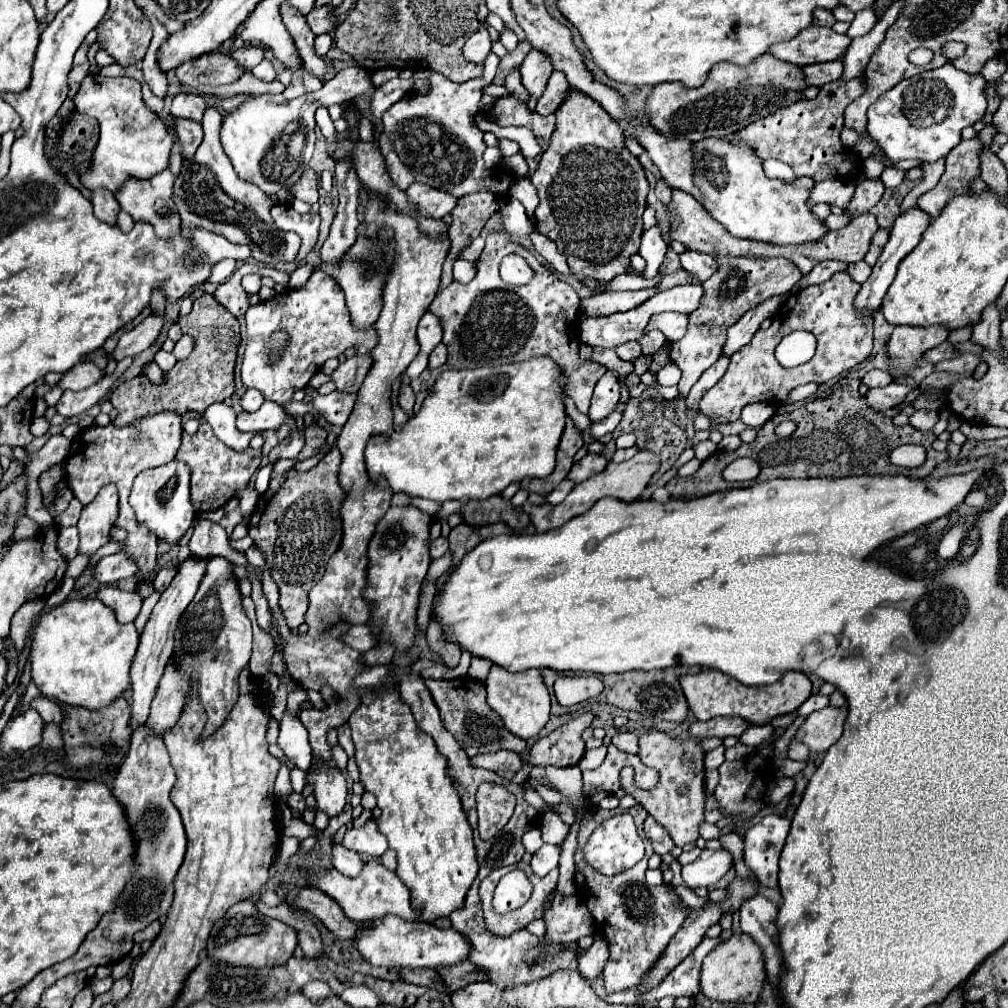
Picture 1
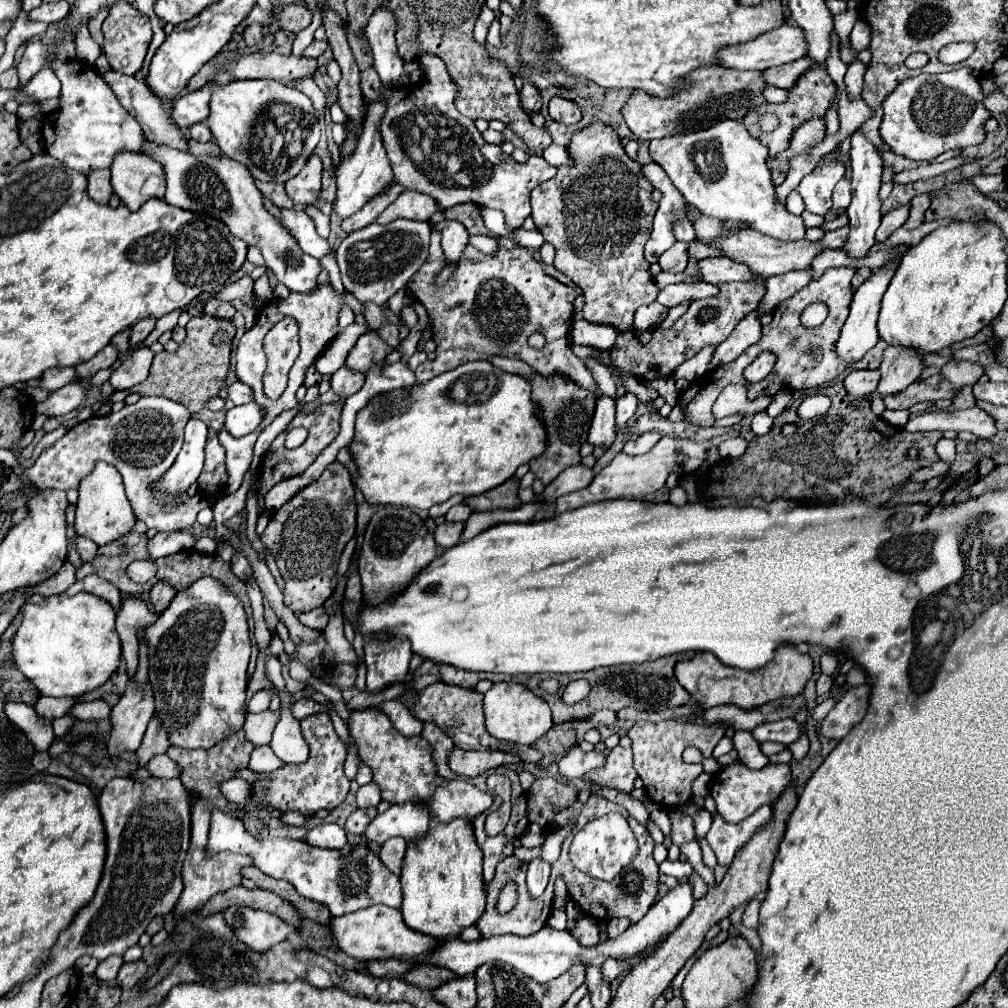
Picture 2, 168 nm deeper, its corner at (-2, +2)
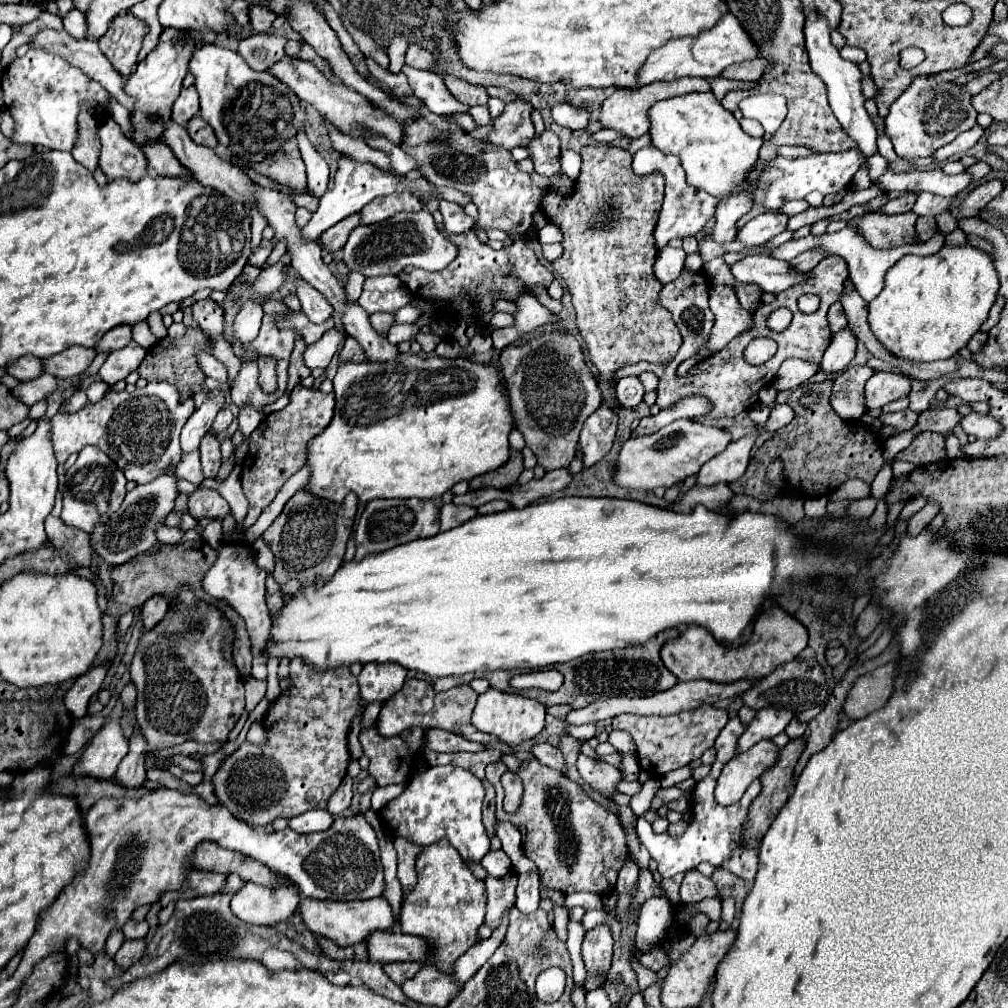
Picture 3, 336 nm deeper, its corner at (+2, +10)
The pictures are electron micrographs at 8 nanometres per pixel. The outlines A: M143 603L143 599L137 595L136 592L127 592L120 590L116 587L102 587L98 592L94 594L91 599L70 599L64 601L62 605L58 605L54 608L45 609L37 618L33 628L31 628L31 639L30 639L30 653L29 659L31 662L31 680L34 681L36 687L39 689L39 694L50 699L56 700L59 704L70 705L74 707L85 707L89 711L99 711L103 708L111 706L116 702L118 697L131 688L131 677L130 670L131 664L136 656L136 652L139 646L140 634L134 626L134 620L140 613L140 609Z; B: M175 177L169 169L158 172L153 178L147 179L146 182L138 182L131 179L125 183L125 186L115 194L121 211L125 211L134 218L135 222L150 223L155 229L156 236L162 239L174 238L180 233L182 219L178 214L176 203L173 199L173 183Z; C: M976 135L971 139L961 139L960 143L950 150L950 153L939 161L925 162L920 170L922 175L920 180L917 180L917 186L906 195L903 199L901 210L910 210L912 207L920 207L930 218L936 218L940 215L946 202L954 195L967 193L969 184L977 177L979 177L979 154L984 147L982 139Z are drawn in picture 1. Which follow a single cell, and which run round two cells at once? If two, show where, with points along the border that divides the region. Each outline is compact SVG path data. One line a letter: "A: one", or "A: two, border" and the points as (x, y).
A: two, border (93, 597), (106, 604), (115, 613), (120, 622), (132, 622)
B: one
C: two, border (945, 158), (942, 174), (931, 188), (925, 190), (916, 199), (917, 205)

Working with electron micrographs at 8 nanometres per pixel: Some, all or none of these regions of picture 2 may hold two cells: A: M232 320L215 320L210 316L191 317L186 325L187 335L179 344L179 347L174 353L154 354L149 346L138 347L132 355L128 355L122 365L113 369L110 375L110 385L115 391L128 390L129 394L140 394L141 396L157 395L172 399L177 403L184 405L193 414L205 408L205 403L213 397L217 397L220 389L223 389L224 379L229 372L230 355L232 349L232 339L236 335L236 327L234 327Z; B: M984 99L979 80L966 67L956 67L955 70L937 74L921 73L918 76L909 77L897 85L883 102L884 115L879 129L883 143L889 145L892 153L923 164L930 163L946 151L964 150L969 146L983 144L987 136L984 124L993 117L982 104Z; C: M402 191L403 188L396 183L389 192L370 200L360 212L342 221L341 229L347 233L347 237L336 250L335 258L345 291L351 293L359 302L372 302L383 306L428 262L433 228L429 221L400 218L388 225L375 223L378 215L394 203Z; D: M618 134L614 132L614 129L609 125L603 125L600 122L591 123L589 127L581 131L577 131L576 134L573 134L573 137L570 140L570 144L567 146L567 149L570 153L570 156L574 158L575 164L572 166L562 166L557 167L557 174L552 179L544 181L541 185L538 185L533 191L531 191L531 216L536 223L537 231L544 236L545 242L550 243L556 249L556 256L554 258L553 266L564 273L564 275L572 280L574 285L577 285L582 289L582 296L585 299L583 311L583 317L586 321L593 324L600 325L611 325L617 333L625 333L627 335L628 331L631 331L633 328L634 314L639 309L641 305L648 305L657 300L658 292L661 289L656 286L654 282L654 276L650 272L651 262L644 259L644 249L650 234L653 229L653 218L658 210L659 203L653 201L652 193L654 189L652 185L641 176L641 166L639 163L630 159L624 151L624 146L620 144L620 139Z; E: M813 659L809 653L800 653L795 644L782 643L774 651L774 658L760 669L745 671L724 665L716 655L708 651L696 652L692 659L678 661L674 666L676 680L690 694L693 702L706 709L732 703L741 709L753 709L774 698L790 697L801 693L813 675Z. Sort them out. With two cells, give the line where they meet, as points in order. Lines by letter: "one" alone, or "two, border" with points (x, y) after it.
A: two, border (155, 354), (152, 357), (147, 377), (129, 390)
B: one
C: two, border (374, 223), (371, 222), (347, 234)
D: one
E: one

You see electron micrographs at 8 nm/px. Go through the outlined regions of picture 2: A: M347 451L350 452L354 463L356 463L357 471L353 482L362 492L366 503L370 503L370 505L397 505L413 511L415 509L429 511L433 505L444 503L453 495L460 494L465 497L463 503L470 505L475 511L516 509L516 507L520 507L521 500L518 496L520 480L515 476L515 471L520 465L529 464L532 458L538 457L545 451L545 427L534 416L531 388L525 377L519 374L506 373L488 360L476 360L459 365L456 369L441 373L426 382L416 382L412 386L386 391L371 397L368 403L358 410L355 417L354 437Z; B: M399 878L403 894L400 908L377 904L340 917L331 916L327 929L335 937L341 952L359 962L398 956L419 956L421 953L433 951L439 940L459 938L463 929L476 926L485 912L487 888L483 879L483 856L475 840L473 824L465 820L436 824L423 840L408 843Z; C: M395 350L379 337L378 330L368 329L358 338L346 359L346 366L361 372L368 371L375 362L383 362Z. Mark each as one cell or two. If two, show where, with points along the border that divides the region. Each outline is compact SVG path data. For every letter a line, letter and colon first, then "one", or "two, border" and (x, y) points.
A: two, border (514, 476), (510, 476), (503, 482), (483, 492), (465, 497)
B: two, border (400, 908), (402, 919), (410, 928), (428, 934), (438, 940)
C: one

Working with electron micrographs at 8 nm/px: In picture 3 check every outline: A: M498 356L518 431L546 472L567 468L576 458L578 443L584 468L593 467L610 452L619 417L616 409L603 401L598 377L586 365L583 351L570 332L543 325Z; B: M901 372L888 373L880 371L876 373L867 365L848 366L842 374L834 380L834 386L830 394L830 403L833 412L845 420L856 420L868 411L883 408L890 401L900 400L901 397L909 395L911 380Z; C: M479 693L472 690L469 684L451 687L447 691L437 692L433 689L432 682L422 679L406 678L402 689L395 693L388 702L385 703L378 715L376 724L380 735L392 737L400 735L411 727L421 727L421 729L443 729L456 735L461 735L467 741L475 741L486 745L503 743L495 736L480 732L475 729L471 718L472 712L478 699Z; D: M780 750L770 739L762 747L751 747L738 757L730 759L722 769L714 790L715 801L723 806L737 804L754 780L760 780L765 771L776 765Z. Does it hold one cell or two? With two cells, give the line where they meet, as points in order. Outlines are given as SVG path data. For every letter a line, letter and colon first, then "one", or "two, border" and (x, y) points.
A: two, border (603, 401), (583, 422), (578, 435), (579, 442)
B: two, border (875, 372), (864, 385), (864, 406), (868, 410)
C: one
D: one

